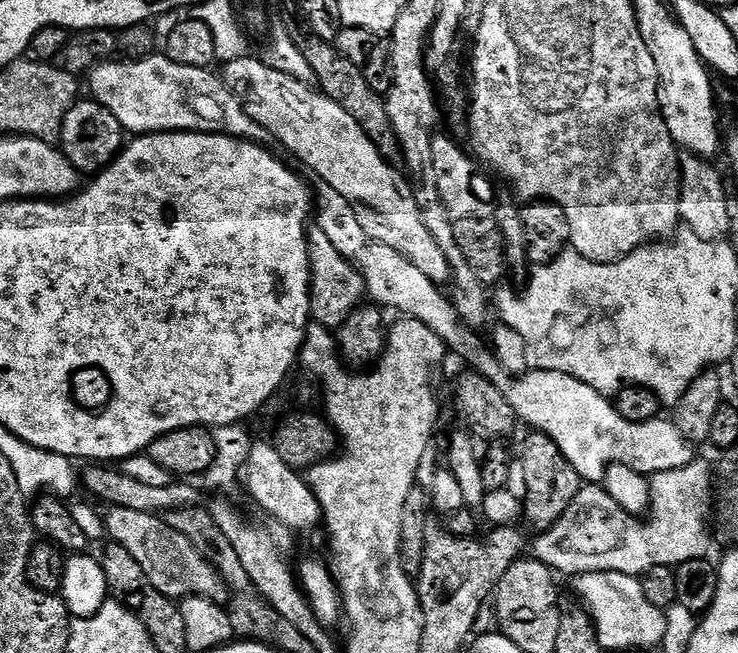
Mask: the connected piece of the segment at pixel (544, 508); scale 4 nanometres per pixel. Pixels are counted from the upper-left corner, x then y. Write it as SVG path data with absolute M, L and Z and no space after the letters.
M537 431L530 435L531 442L522 454L523 517L535 526L535 531L541 532L552 527L562 517L582 487L582 481L580 475L566 462L563 454L552 448L553 442L548 435Z

